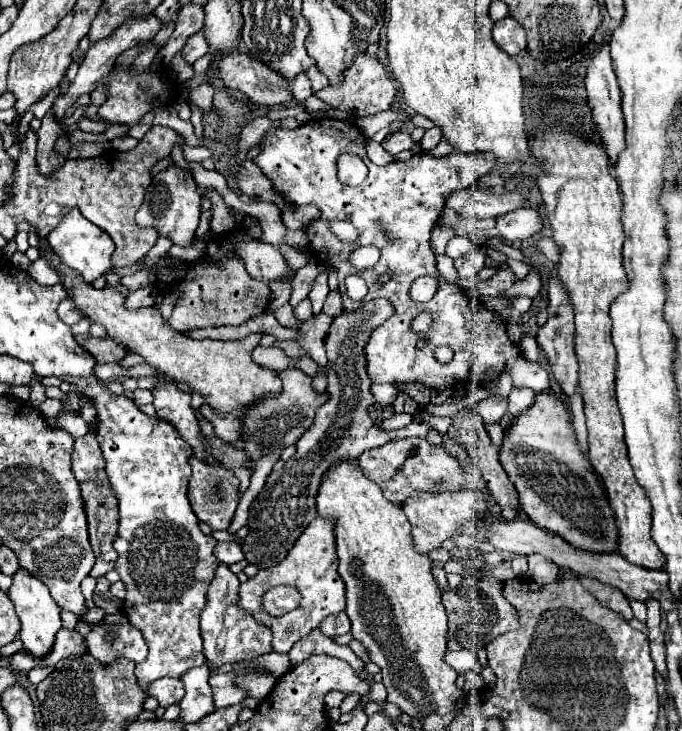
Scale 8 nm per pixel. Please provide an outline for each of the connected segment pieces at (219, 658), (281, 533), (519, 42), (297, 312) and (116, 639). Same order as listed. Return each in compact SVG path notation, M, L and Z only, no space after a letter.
M220 564L216 576L208 588L208 604L202 610L200 618L200 634L204 640L204 656L208 660L210 670L218 670L226 664L238 664L244 660L254 660L262 654L272 652L272 630L252 614L238 608L238 578L230 572L228 566Z
M378 298L378 300L366 302L358 312L350 312L350 314L342 312L340 316L334 318L328 338L326 338L326 352L328 352L328 362L330 362L326 366L326 372L328 372L326 392L330 394L330 400L316 412L316 420L312 424L312 428L308 432L304 432L304 436L300 436L300 440L296 442L296 454L278 472L272 472L268 476L262 492L252 502L250 516L248 516L250 532L242 540L242 552L244 552L248 564L256 564L258 568L272 568L272 564L280 564L280 560L284 560L284 556L288 554L292 544L300 538L300 532L304 532L304 528L318 516L316 492L320 488L320 480L324 478L324 472L328 472L328 468L332 468L332 464L336 464L336 460L358 460L358 456L362 452L378 448L378 446L386 444L388 440L392 440L390 432L380 430L368 416L368 406L374 404L374 398L370 392L370 378L366 374L366 358L364 358L366 340L378 324L384 324L384 320L390 318L390 314L392 314L390 306L392 304L386 298Z
M506 16L494 24L492 38L510 56L516 56L526 48L526 32L520 22L512 20L512 16Z
M308 298L302 300L302 302L294 308L294 316L296 316L296 320L300 320L300 322L306 322L306 320L312 318L312 304L310 304Z
M100 624L86 634L88 652L102 664L116 658L142 662L148 654L144 636L132 624Z

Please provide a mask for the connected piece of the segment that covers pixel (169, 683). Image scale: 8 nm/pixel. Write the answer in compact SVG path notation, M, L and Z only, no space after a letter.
M160 678L154 684L150 684L150 694L160 702L160 706L168 708L172 704L178 704L184 698L184 686L180 684L180 680L168 680L168 678Z

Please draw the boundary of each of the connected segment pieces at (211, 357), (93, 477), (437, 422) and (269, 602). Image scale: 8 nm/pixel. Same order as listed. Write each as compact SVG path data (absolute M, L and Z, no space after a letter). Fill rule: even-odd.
M44 246L46 260L58 268L64 274L62 286L66 288L68 296L76 302L78 310L84 312L92 322L98 322L106 326L108 334L124 344L130 352L140 354L148 364L162 370L162 374L168 374L176 378L178 382L186 382L194 392L200 392L204 396L204 402L220 412L242 412L250 408L252 404L258 404L270 394L278 394L282 388L282 380L276 370L258 366L252 360L252 350L260 342L262 334L250 334L242 340L192 340L184 334L172 330L168 324L164 324L158 308L138 308L138 310L126 310L124 308L124 296L106 286L104 290L96 290L94 286L80 280L80 276L64 268L58 256L54 256L48 246Z
M96 432L82 436L74 444L72 452L72 472L76 474L76 480L80 482L80 490L86 502L86 514L88 514L88 530L90 530L90 544L96 554L96 564L90 572L92 578L102 578L106 572L110 572L116 564L116 550L112 548L112 542L116 538L118 530L118 500L112 492L112 484L108 484L108 476L104 472L104 458L100 456L100 446L96 442Z
M420 408L418 410L420 412L420 418L424 420L424 422L428 422L432 428L436 428L440 434L444 434L446 432L446 428L450 428L452 424L450 424L450 420L452 418L442 418L442 416L434 416L434 414L430 414L430 412L426 412L424 408Z
M278 586L264 594L262 606L272 616L282 616L300 604L300 592L292 586Z

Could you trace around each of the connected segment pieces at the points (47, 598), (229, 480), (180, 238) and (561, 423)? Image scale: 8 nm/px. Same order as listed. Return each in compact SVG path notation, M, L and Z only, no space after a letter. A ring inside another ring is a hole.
M20 568L20 570L12 576L12 586L10 586L10 590L8 590L8 596L10 596L10 600L12 600L14 606L16 606L18 620L22 622L22 630L20 630L20 640L22 640L22 644L24 644L22 652L28 652L34 660L42 660L42 658L52 650L56 632L62 628L58 604L52 600L48 588L46 588L44 584L40 584L38 578L30 576L24 568Z
M190 456L190 466L192 466L192 478L190 478L190 488L188 488L188 498L190 498L194 514L198 516L198 520L210 524L212 530L226 530L234 518L234 512L240 500L238 478L230 470L222 466L206 464L198 460L196 456Z
M170 164L166 170L152 176L152 182L146 190L144 204L136 212L136 220L140 226L158 228L160 236L172 238L172 242L178 246L190 246L194 242L194 232L198 228L200 202L202 202L202 196L198 194L198 186L192 178L192 172L188 168L180 168L176 164ZM166 188L168 188L170 198L166 198Z
M536 394L530 408L526 408L518 418L512 420L510 428L504 430L504 440L500 446L500 464L520 496L520 508L528 514L528 518L554 534L560 534L564 540L574 544L576 548L584 548L588 552L614 552L618 528L612 516L612 508L606 500L606 494L596 478L588 456L580 450L576 442L576 434L572 424L568 422L568 412L556 394Z

